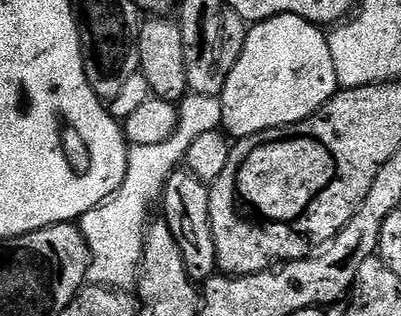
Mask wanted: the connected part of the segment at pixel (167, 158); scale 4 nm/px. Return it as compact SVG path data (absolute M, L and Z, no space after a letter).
M214 95L184 96L178 104L176 128L159 145L129 146L126 177L112 198L99 203L79 219L78 226L88 246L89 284L117 289L135 288L144 252L144 232L150 222L148 214L163 196L166 181L185 162L188 150L204 133L220 131L222 105Z

